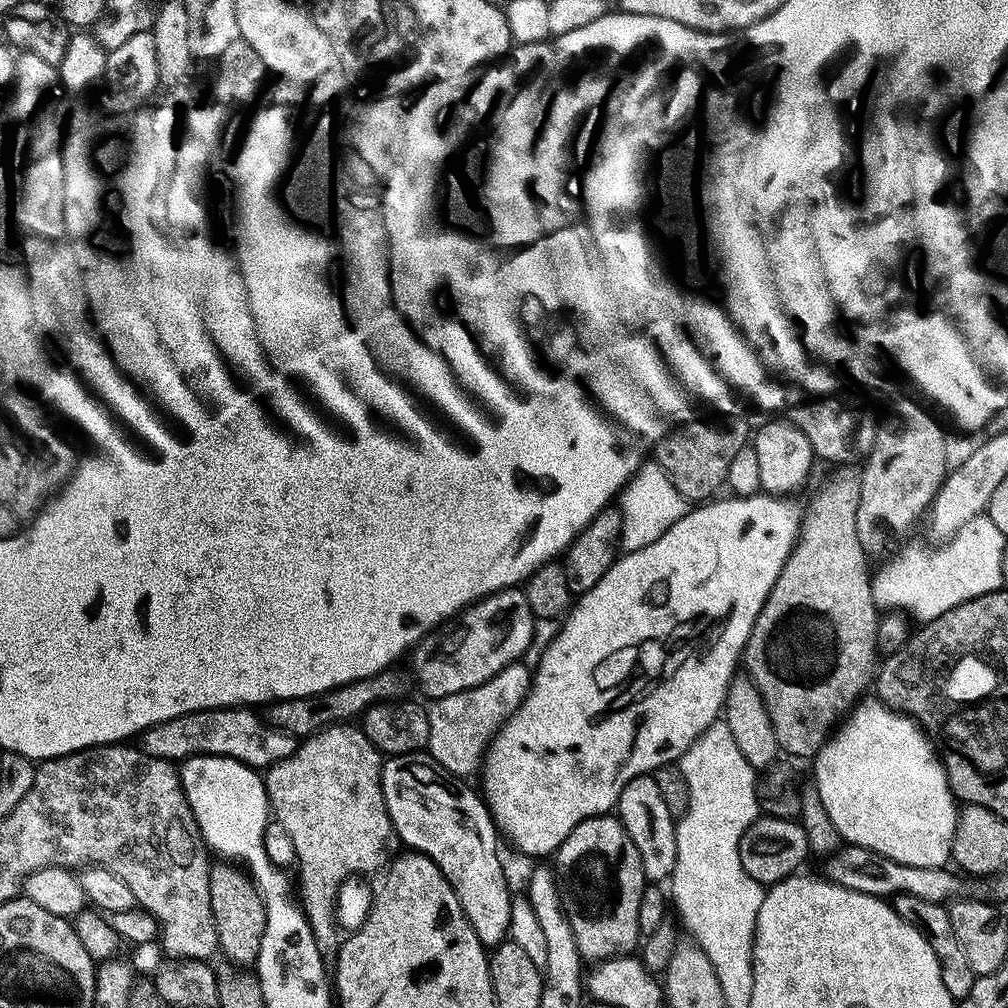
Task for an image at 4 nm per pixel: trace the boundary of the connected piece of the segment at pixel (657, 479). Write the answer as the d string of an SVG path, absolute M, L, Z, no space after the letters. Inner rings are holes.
M654 462L641 464L636 473L629 478L618 497L618 507L620 513L624 515L622 537L624 552L642 550L650 546L658 538L662 538L662 534L666 534L666 530L670 530L670 526L674 526L674 522L678 522L690 510L689 503L678 494L678 490L674 490L662 466Z

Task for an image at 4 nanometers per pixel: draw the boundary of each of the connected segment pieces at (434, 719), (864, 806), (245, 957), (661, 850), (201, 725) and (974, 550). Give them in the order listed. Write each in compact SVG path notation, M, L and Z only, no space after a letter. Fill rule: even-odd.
M523 662L506 666L486 682L458 694L432 700L428 708L430 738L427 755L442 765L457 778L468 778L481 771L484 754L497 732L511 716L520 709L520 704L532 685L533 669Z
M864 698L853 707L846 719L828 737L819 752L814 757L816 763L816 777L814 783L818 794L822 798L822 806L826 806L826 814L834 826L838 826L841 837L848 844L857 844L863 848L874 850L878 854L886 854L886 858L894 858L894 862L902 862L906 866L930 866L931 868L942 868L949 863L952 855L952 839L956 829L956 818L958 815L958 801L953 796L948 779L944 773L944 766L938 759L938 753L932 746L932 741L924 735L920 725L910 716L903 716L901 712L895 712L893 708L887 708L883 702L875 698Z
M216 862L209 867L208 885L210 886L210 910L214 914L214 926L216 927L216 943L219 951L224 952L223 959L229 964L237 966L255 965L256 959L260 957L262 946L262 934L266 930L268 911L264 908L264 900L259 890L252 882L252 877L231 862Z
M655 775L639 776L624 787L618 801L618 819L624 823L624 828L634 846L638 846L638 858L642 858L645 881L667 881L674 870L678 854L677 821L670 814L670 810L666 810L666 801L658 790Z
M248 706L239 708L203 708L200 712L170 718L158 726L150 726L138 737L140 751L150 758L183 762L192 756L234 758L248 768L267 770L294 754L297 737L269 724L259 711Z
M986 514L966 522L951 540L943 541L933 552L920 544L905 543L905 548L893 560L885 559L880 573L877 571L873 575L872 593L877 605L881 609L888 608L884 610L913 612L917 621L927 622L970 598L1001 591L1003 584L1000 583L1006 580L1002 574L1002 558L1006 555L1004 543L1006 537Z

